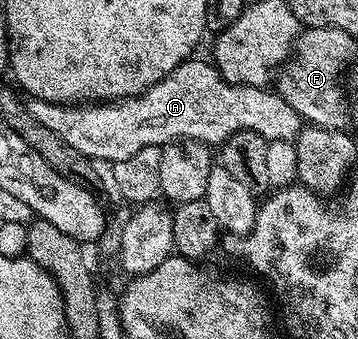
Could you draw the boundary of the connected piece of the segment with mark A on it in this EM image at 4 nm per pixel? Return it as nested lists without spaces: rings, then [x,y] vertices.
[[[197,59],[183,61],[146,92],[126,96],[124,100],[72,105],[33,98],[27,107],[39,126],[47,126],[67,146],[94,162],[109,160],[110,165],[139,154],[147,146],[161,148],[175,140],[197,140],[201,144],[220,146],[237,132],[254,132],[267,142],[296,140],[303,127],[302,118],[276,91],[227,82],[208,59]]]

